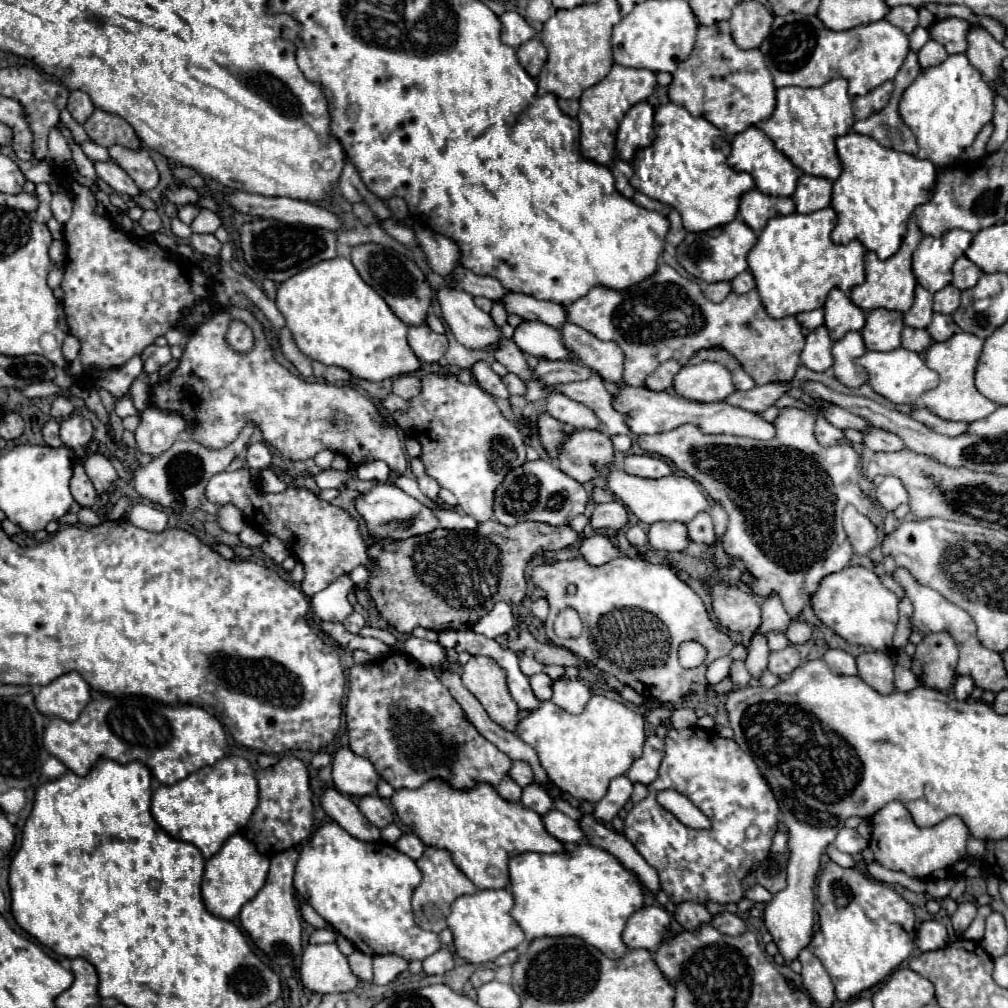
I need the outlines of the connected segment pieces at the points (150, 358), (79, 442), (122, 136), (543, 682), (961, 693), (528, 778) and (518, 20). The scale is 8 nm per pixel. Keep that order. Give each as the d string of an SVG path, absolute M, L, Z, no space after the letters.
M156 344L146 346L140 356L142 356L142 362L144 362L144 372L146 374L158 372L164 364L168 364L172 360L170 346L156 346Z
M74 414L60 422L60 438L64 446L72 448L74 452L84 450L92 442L92 424L90 420Z
M96 108L94 114L88 118L88 122L84 124L84 128L88 136L92 138L92 142L100 146L108 148L112 144L122 144L126 148L140 148L140 140L136 132L118 114L110 114L110 112Z
M544 672L534 674L530 678L530 684L532 684L532 690L534 690L538 700L550 700L552 698L552 680Z
M958 676L958 678L956 678L956 684L954 684L954 696L956 696L956 700L966 700L966 698L970 696L972 688L974 688L972 678L968 678L968 676Z
M514 762L512 768L508 770L508 776L510 776L516 784L520 784L522 788L528 786L528 784L532 784L532 770L530 770L530 766L528 766L526 762Z
M504 12L500 16L500 22L502 22L502 42L512 48L518 48L520 44L536 36L536 30L518 12Z

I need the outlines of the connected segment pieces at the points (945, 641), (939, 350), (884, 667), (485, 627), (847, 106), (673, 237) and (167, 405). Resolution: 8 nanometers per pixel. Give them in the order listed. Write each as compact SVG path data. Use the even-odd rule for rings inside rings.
M948 632L928 634L916 646L910 670L916 674L922 686L934 690L946 690L954 684L958 662L958 646Z
M958 332L946 342L934 342L926 352L926 366L940 374L940 384L934 390L928 390L922 396L922 404L926 398L926 408L938 418L950 422L974 422L990 416L998 406L982 396L974 386L974 368L982 352L982 340L968 332Z
M864 652L856 658L858 676L876 692L892 694L894 686L894 658L888 652Z
M498 602L492 612L488 612L484 618L480 618L480 622L476 622L476 626L472 626L472 630L476 630L478 634L484 634L488 638L498 638L508 634L514 628L516 620L512 614L510 604L506 602Z
M844 78L830 80L820 88L798 88L798 86L778 88L776 110L768 118L768 122L760 122L758 128L804 174L836 180L840 176L842 166L836 154L834 140L842 134L848 134L854 124L852 100L846 88L848 88L848 82Z
M672 210L668 214L668 220L670 220L670 232L666 234L666 242L672 244L672 246L678 246L686 236L686 230L682 226L682 218L680 218L680 214L676 210Z
M230 306L226 312L216 312L210 320L202 322L192 332L190 342L182 358L178 360L178 366L170 372L166 380L158 380L156 384L150 386L148 404L158 410L180 414L186 422L188 438L212 450L226 448L230 442L236 440L238 432L242 430L246 422L254 422L262 430L264 440L288 460L308 460L308 458L314 458L320 450L332 450L336 454L346 456L352 466L362 466L372 460L382 460L396 474L404 474L408 470L408 462L400 444L398 428L388 424L380 416L378 408L372 404L370 398L356 392L350 384L334 386L326 382L306 382L294 376L292 372L288 372L284 366L280 366L274 360L272 348L264 336L260 320L250 310L242 310L236 306ZM230 320L242 320L254 330L256 340L254 340L254 350L250 354L242 356L226 344L224 336L226 336Z

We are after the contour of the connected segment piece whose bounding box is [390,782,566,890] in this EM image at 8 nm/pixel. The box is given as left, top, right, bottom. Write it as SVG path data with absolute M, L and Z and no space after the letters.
M426 782L420 790L396 790L390 798L398 818L432 848L448 850L454 864L474 882L478 890L508 888L508 862L516 854L562 854L564 844L550 836L542 818L526 806L500 800L488 784L476 790L452 790L444 782Z

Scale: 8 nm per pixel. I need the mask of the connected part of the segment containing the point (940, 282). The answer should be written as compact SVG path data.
M950 230L938 240L924 236L912 256L912 272L916 282L928 292L938 292L952 282L952 264L964 256L974 234L966 230Z

